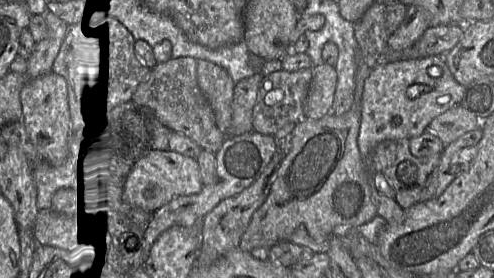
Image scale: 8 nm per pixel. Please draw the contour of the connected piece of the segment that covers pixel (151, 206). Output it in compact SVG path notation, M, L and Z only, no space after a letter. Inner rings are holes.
M149 148L136 162L126 180L126 196L131 206L154 212L180 195L199 193L204 184L195 158L171 150Z

